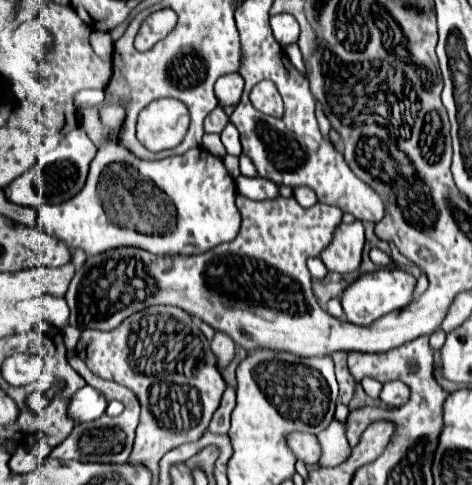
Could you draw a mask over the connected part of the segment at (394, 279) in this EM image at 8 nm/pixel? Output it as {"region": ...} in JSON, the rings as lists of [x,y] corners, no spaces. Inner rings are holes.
{"region":[[[380,268],[376,272],[366,272],[360,274],[358,280],[354,280],[352,284],[348,284],[342,292],[342,308],[346,318],[352,324],[360,324],[360,326],[368,326],[374,320],[378,320],[380,316],[404,308],[408,302],[412,302],[412,290],[416,286],[416,278],[412,274],[408,274],[402,268]]]}

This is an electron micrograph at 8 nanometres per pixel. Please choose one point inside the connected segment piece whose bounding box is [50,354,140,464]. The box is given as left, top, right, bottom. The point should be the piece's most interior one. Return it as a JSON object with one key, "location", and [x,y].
{"location":[108,440]}

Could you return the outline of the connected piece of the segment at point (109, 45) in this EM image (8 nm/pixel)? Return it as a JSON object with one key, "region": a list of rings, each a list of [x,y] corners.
{"region":[[[92,30],[90,42],[92,42],[94,52],[96,52],[102,60],[110,60],[110,58],[112,58],[114,42],[112,42],[112,38],[110,38],[108,32],[96,32],[96,30]]]}

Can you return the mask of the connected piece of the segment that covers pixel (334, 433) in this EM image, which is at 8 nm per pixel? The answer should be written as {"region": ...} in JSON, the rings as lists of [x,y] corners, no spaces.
{"region":[[[332,420],[332,424],[324,432],[318,434],[318,446],[322,446],[322,458],[318,458],[322,468],[332,468],[332,466],[342,464],[344,460],[348,460],[352,452],[346,440],[344,424],[338,420]]]}

